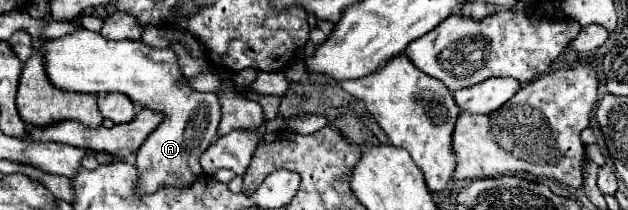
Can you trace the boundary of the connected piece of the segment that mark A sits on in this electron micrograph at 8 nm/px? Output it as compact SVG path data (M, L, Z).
M79 30L71 36L45 40L45 68L53 86L69 92L121 92L141 108L161 112L165 118L153 136L137 150L139 192L153 194L159 186L191 186L201 174L199 156L217 138L221 104L217 94L201 94L181 74L171 48L153 48L143 40L105 40L97 32Z

